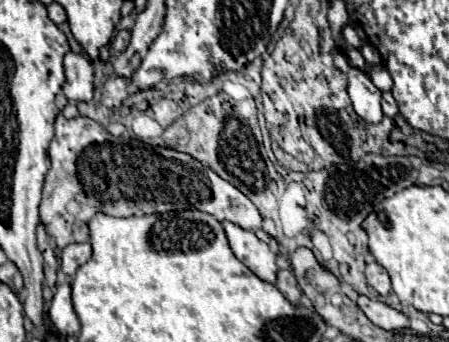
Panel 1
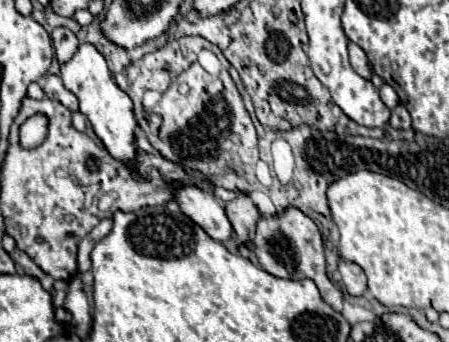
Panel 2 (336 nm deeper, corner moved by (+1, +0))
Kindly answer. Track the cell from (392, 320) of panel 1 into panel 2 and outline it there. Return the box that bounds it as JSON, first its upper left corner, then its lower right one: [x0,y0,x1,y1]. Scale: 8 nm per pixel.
[254,208,344,312]

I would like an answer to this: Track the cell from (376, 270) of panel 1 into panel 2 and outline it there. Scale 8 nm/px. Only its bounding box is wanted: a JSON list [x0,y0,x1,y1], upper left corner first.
[338,260,366,296]

